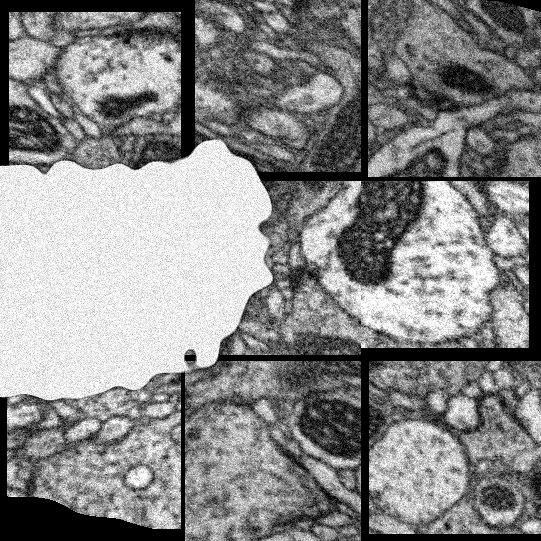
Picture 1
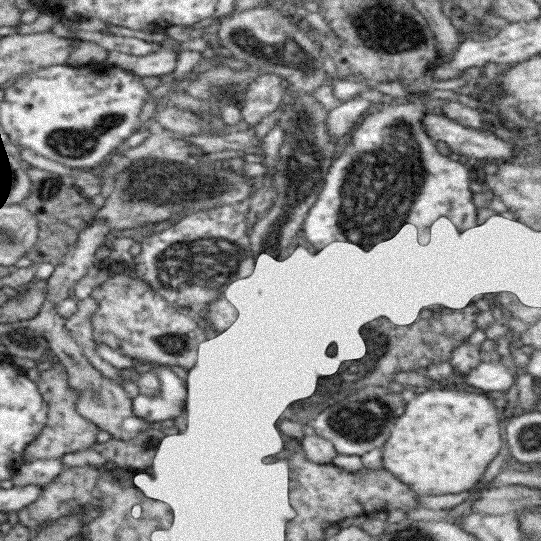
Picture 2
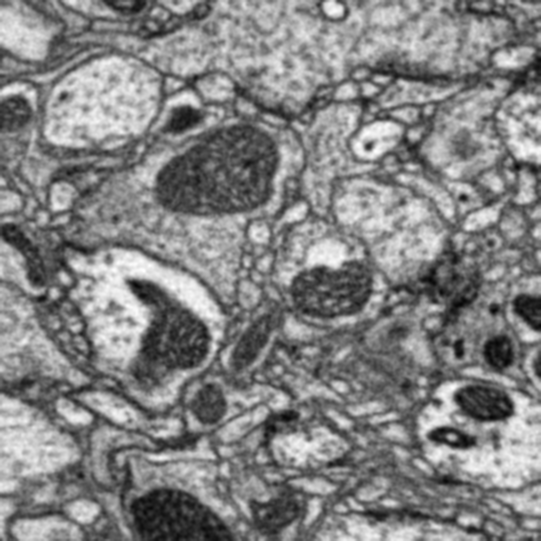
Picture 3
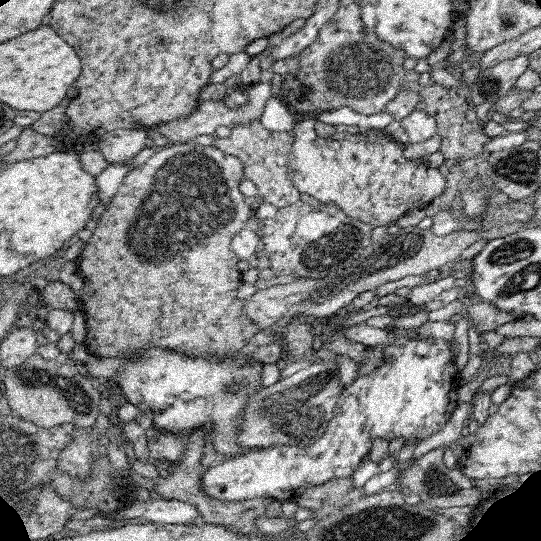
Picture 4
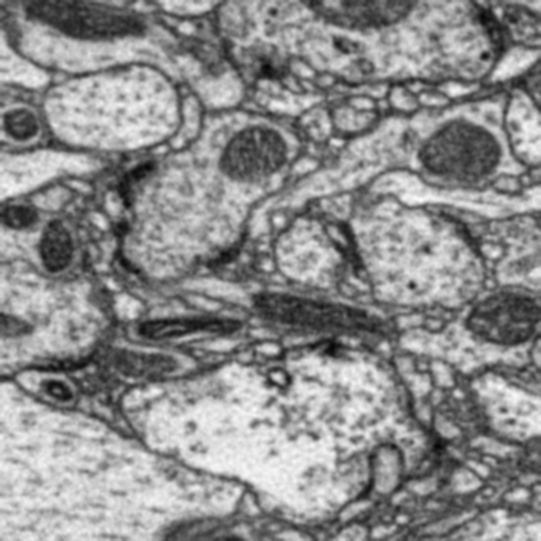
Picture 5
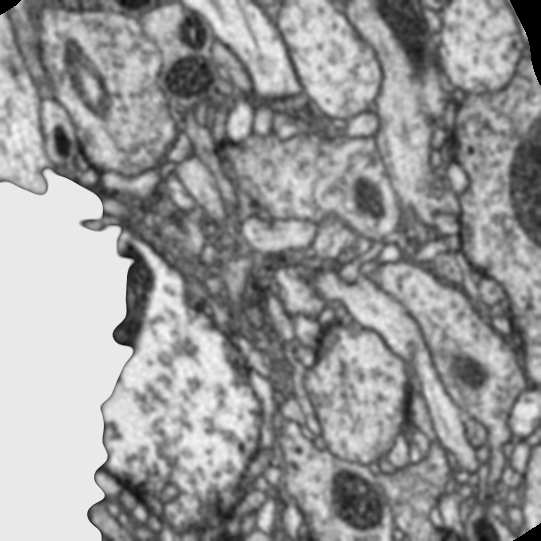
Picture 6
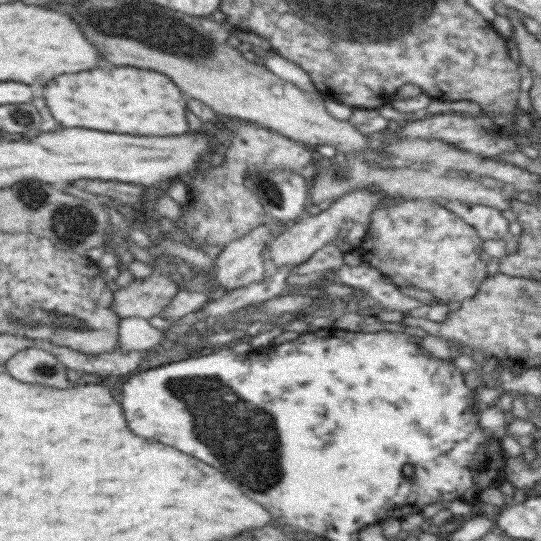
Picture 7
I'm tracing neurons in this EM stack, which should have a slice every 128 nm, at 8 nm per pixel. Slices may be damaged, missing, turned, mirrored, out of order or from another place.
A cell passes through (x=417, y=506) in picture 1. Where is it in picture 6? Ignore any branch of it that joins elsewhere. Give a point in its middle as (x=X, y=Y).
(x=338, y=71)

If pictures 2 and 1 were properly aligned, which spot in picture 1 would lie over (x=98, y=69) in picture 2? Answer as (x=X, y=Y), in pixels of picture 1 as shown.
(x=142, y=36)

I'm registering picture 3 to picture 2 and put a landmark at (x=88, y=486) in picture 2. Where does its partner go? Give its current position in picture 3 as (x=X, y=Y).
(x=450, y=52)

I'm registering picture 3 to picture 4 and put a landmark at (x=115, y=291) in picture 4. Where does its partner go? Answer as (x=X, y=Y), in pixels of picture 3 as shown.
(x=131, y=207)

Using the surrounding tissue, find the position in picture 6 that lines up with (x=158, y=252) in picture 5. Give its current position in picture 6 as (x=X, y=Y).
(x=228, y=165)

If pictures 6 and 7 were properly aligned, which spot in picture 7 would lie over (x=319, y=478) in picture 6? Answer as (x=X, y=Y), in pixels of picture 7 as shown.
(x=483, y=324)

